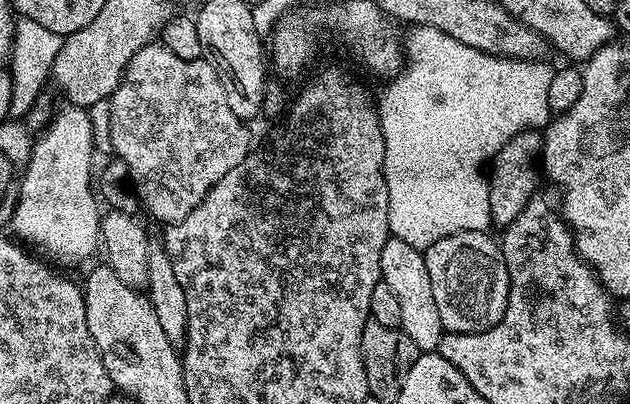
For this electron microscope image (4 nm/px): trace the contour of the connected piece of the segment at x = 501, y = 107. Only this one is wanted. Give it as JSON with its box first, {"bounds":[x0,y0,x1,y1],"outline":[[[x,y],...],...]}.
{"bounds":[376,26,555,249],"outline":[[[411,26],[410,31],[404,38],[404,69],[399,71],[397,75],[393,76],[389,80],[390,83],[382,91],[382,99],[377,100],[376,106],[378,109],[378,116],[382,122],[382,132],[384,133],[384,145],[386,146],[386,152],[384,153],[384,181],[388,185],[388,221],[390,222],[390,233],[391,236],[400,241],[408,241],[408,245],[417,247],[419,249],[425,249],[431,247],[436,241],[440,241],[440,237],[452,237],[452,233],[464,233],[465,231],[486,231],[491,226],[490,221],[490,210],[488,209],[488,175],[484,168],[493,160],[494,156],[497,155],[498,151],[506,144],[509,139],[516,137],[516,133],[521,131],[529,131],[531,129],[542,129],[549,124],[552,118],[552,112],[548,105],[548,88],[552,81],[552,77],[555,73],[553,66],[549,67],[549,62],[546,61],[535,61],[532,59],[505,59],[502,55],[489,55],[484,53],[480,49],[474,49],[472,45],[464,45],[460,41],[456,41],[456,37],[448,37],[448,33],[444,33],[440,29],[432,29],[431,27],[417,27]]]}

